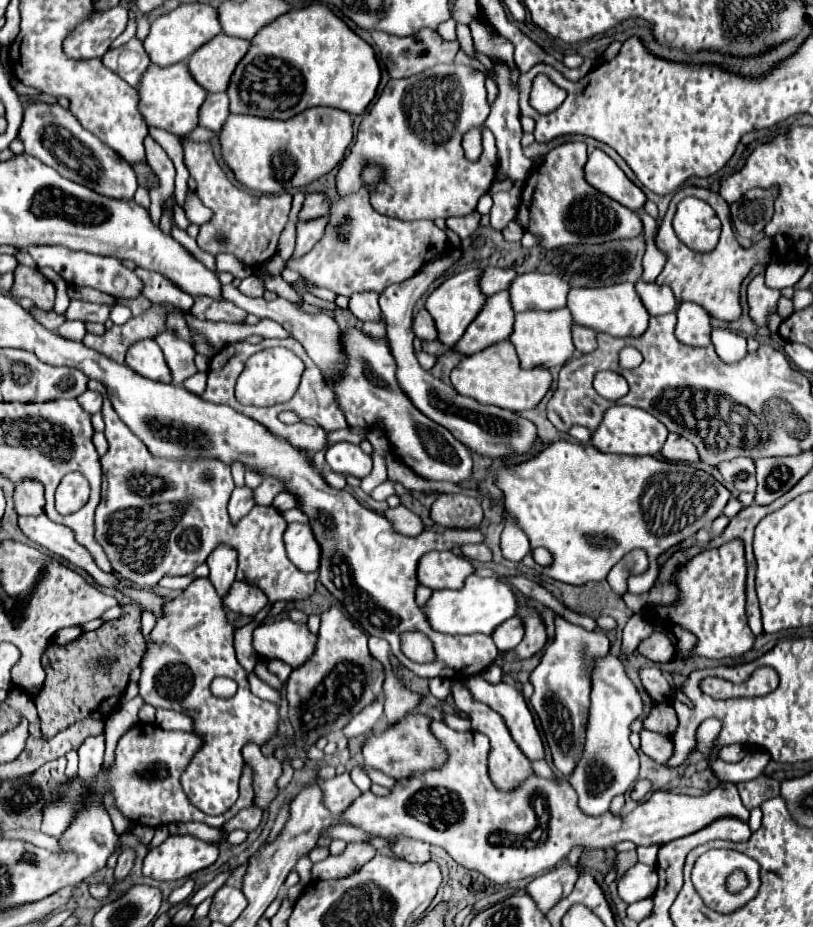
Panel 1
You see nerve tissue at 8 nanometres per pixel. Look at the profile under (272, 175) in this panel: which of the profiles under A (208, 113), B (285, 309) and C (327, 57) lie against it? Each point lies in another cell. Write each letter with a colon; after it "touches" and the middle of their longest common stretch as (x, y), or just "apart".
A: touches (224, 123)
B: apart
C: touches (294, 115)

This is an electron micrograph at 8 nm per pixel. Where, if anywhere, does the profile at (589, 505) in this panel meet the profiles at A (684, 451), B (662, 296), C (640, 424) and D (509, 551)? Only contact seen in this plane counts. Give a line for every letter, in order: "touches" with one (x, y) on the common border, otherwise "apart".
A: touches (671, 461)
B: apart
C: touches (618, 453)
D: touches (523, 531)

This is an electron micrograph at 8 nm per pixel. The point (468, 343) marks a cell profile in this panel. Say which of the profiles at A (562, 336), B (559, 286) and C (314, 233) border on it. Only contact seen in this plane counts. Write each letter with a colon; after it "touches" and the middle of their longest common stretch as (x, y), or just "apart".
A: touches (513, 326)
B: touches (509, 301)
C: apart

